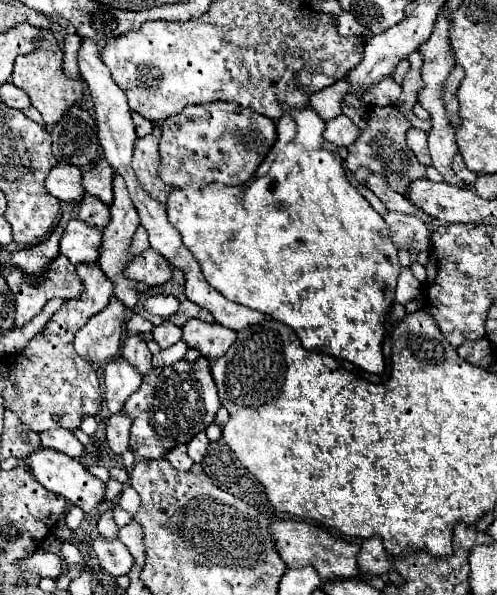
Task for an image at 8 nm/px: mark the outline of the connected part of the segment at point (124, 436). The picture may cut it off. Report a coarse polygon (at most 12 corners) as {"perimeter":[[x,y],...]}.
{"perimeter":[[116,413],[106,423],[106,441],[116,455],[128,451],[130,419]]}

